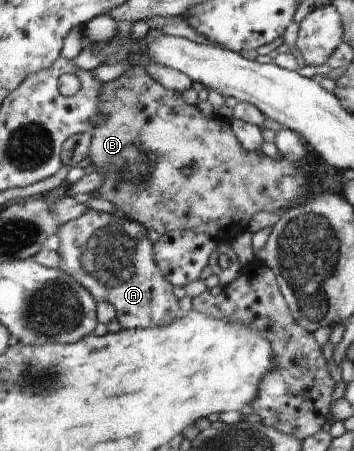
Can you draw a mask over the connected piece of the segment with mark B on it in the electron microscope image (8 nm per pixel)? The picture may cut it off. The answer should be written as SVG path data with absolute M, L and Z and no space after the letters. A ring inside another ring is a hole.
M132 65L129 69L125 70L125 73L121 73L117 79L113 79L113 81L107 82L103 84L102 87L102 95L101 95L101 119L98 120L97 127L93 128L91 131L91 147L89 147L89 159L91 160L91 165L93 165L94 171L97 173L103 174L103 183L102 187L98 189L97 196L101 199L105 199L110 203L113 203L117 209L120 209L125 213L125 217L135 220L139 222L141 225L145 226L146 229L155 229L159 234L163 235L169 232L179 231L179 230L191 230L191 231L198 231L201 233L205 233L205 235L209 235L211 239L214 239L216 242L226 242L231 243L233 240L237 239L238 236L241 236L243 231L247 229L247 225L249 225L249 219L257 213L257 211L269 211L269 213L279 214L283 211L283 207L289 207L291 205L291 201L301 193L301 185L305 183L305 175L299 171L299 167L295 167L295 165L303 165L303 163L295 163L295 161L287 161L287 157L283 157L281 153L280 158L272 159L271 157L263 154L259 151L250 151L245 148L245 146L238 140L238 136L234 133L233 127L229 124L229 120L225 119L224 117L219 117L217 115L213 115L209 118L203 117L201 115L201 111L197 109L195 105L187 104L183 101L183 97L181 97L180 93L177 91L171 91L171 89L165 89L161 87L157 81L153 81L151 76L147 73L146 68L141 67L140 65ZM183 167L188 167L191 169L191 173L189 175L183 174Z

